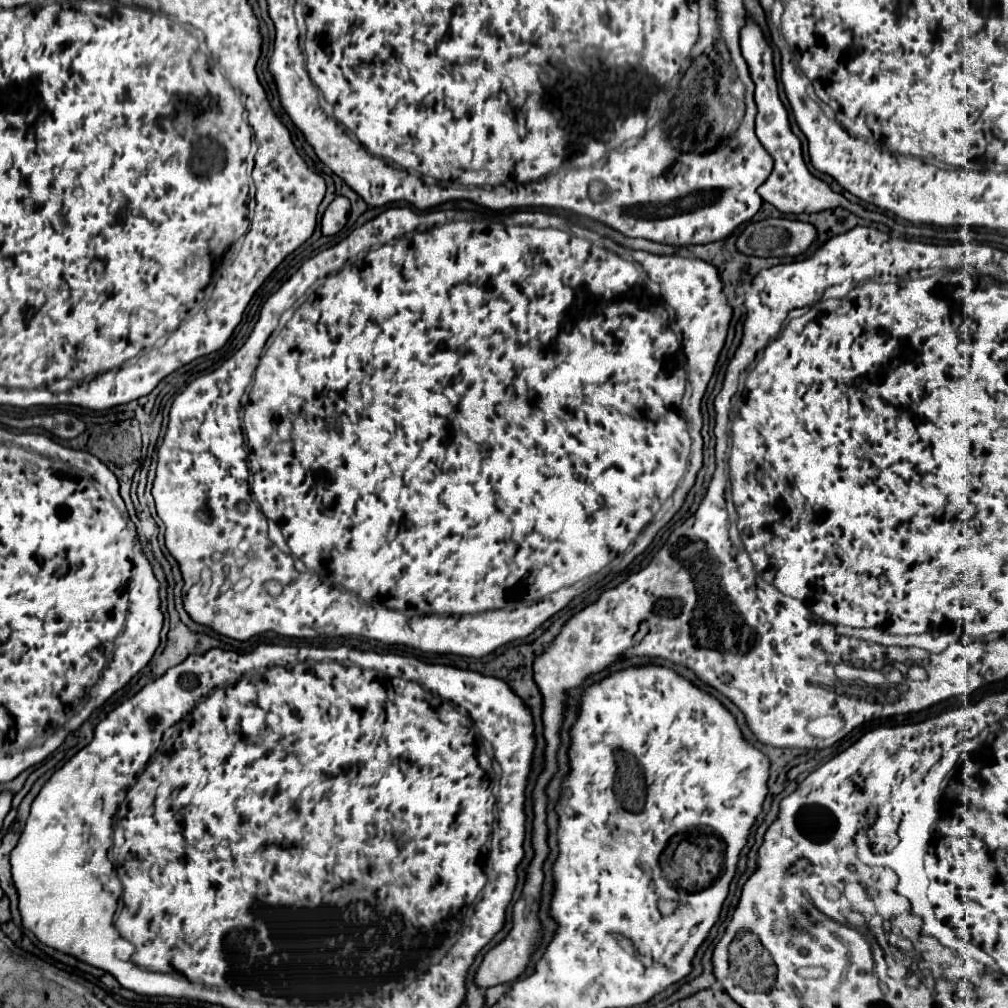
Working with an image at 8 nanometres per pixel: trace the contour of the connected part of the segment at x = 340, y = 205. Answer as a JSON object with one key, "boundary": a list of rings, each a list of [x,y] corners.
{"boundary":[[[337,196],[329,204],[329,208],[325,210],[325,214],[323,214],[323,220],[321,220],[323,234],[325,236],[337,234],[345,226],[345,222],[347,222],[347,212],[349,212],[349,200],[343,198],[343,196]]]}

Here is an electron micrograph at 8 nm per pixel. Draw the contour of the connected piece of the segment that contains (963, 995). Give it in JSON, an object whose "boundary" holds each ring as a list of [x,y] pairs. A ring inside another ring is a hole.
{"boundary":[[[960,979],[955,985],[955,992],[951,996],[955,998],[961,998],[961,1000],[971,1000],[971,994],[973,994],[973,984],[968,979]],[[960,995],[960,996],[956,996]]]}

